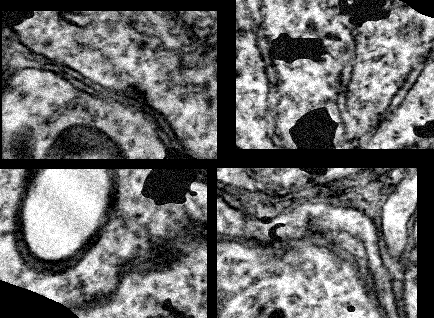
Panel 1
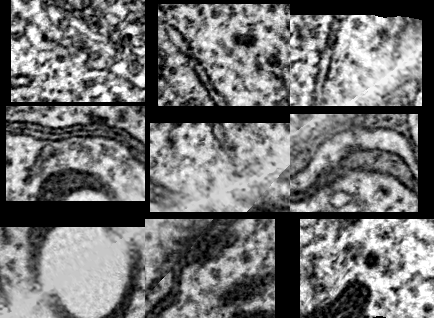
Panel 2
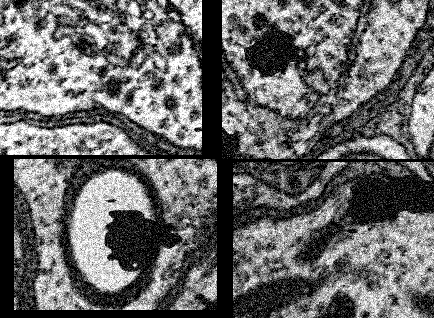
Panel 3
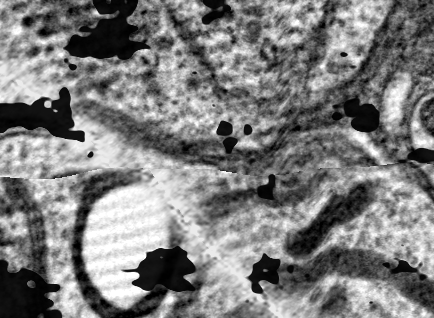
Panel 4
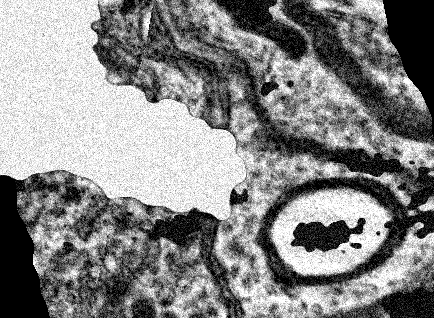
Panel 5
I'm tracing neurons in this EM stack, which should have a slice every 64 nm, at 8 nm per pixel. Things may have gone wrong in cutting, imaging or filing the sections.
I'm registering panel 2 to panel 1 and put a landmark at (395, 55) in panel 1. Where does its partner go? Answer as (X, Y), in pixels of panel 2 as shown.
(301, 50)

